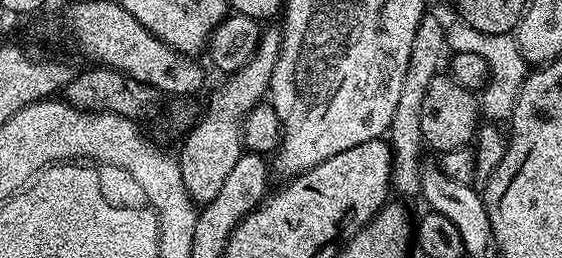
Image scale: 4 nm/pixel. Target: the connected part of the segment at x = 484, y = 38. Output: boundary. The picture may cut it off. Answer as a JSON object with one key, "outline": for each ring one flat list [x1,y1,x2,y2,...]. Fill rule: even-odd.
{"outline":[[456,21,453,27,451,24,447,28,446,34,448,46,452,51,478,53,478,57,482,57,482,61,486,61,488,83,478,95,481,116,488,121,511,120,514,105,518,101,518,93,522,89,524,78,528,76,530,70,530,64,522,57,515,38,511,34,491,35,490,33,482,33,463,21]]}

